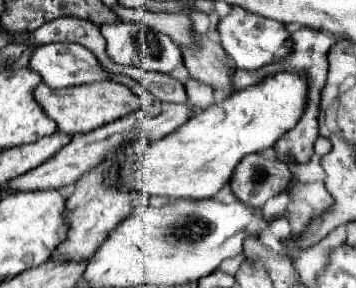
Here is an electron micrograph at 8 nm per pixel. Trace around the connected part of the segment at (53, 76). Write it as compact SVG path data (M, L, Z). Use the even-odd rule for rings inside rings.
M48 43L48 45L36 47L32 51L32 55L30 55L28 69L36 71L42 77L42 83L46 83L48 87L54 87L54 89L62 89L62 87L72 87L72 85L82 85L82 83L94 83L94 81L108 79L108 73L98 63L96 55L92 51L88 51L86 47L78 45L78 43Z

